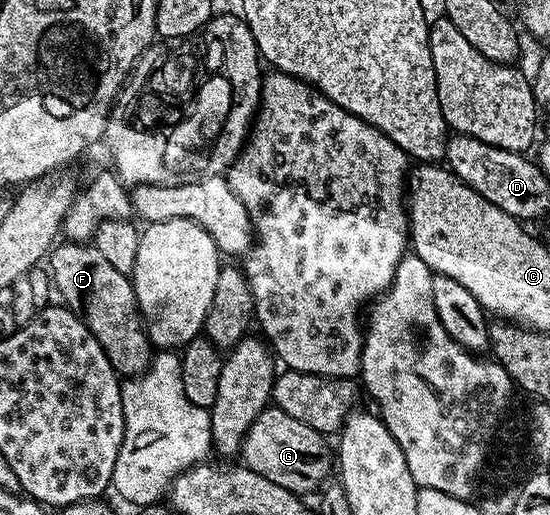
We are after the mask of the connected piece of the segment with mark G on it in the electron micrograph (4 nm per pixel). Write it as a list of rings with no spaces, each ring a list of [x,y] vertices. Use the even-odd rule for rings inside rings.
[[[268,405],[253,420],[241,447],[241,462],[253,472],[265,476],[289,492],[307,496],[310,490],[318,491],[333,474],[333,446],[324,435],[318,434],[309,424],[293,420],[289,412],[281,412],[277,405]]]

